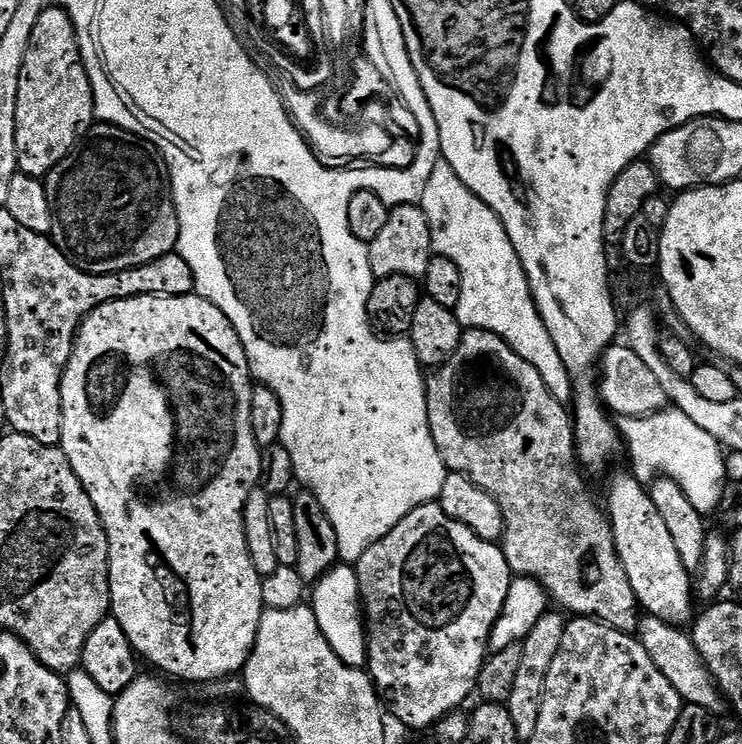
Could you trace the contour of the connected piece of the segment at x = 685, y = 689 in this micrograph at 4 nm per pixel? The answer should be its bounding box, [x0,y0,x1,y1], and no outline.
[638,615,726,714]

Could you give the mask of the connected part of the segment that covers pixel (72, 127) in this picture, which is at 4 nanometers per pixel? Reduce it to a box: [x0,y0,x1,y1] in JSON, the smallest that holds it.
[16,6,96,178]

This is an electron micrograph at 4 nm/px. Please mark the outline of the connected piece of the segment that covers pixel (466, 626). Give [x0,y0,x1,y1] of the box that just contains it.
[354,502,514,728]

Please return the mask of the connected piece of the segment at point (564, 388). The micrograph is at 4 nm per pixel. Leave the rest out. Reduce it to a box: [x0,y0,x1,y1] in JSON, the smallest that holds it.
[419,158,572,405]

